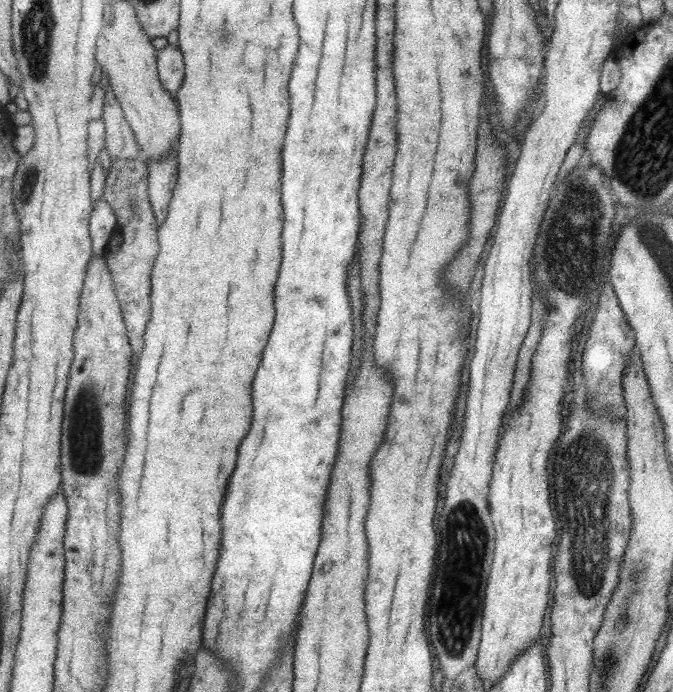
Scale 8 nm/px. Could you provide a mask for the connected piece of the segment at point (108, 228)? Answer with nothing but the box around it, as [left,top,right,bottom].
[89,198,116,256]

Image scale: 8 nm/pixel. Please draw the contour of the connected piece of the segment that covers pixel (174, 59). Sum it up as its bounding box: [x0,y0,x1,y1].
[157,44,185,95]

